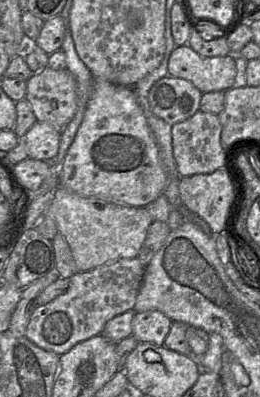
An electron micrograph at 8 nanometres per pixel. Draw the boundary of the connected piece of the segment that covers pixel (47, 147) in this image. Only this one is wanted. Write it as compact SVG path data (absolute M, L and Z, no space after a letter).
M36 121L35 124L19 138L23 143L28 158L53 162L60 145L60 129L48 122Z

